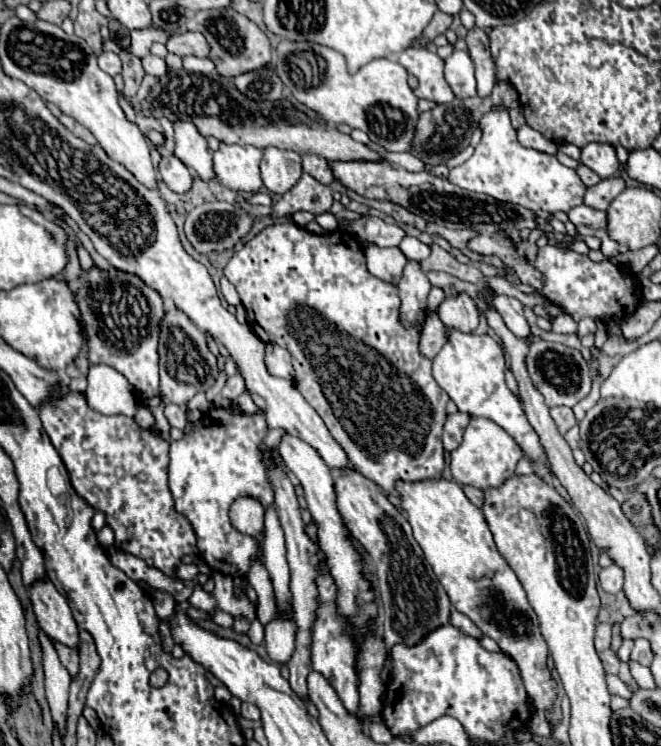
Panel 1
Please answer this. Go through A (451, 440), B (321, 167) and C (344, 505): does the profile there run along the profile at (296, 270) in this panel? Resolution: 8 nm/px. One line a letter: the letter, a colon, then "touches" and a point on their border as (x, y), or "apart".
A: touches (441, 433)
B: apart
C: touches (367, 478)

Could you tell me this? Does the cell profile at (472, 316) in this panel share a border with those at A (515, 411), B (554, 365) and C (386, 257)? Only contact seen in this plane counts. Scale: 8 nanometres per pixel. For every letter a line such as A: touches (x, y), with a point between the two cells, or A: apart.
A: touches (460, 330)
B: apart
C: apart

